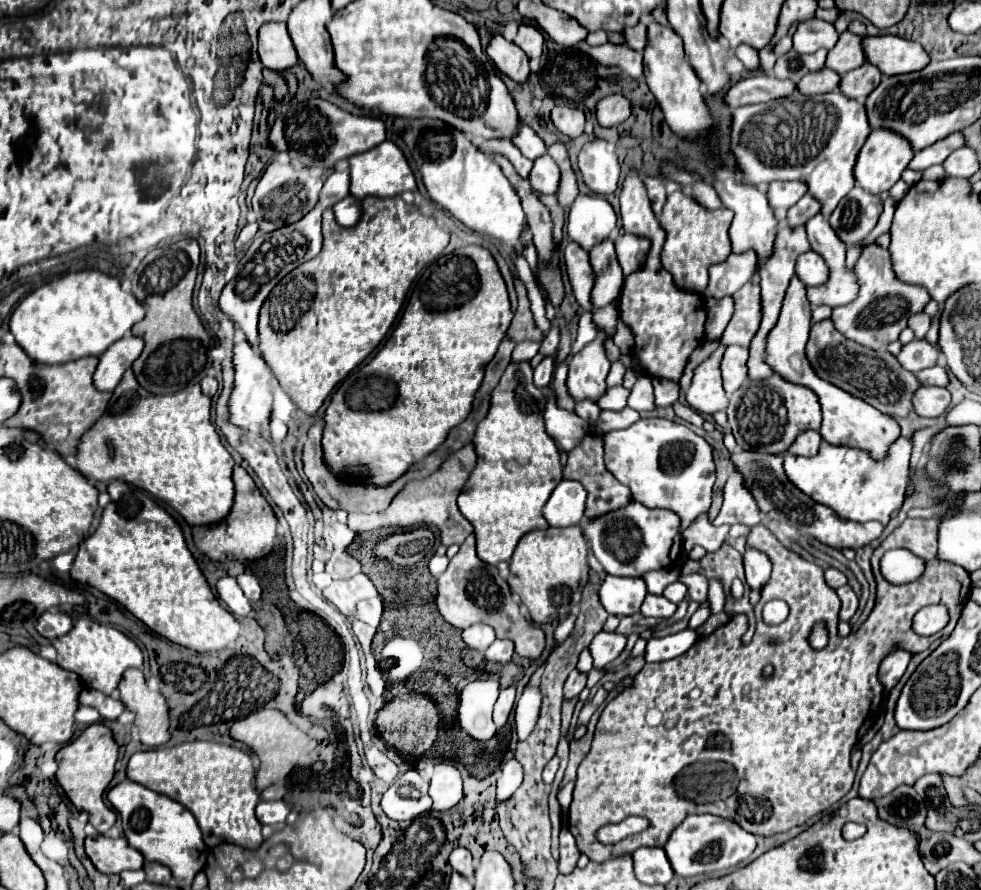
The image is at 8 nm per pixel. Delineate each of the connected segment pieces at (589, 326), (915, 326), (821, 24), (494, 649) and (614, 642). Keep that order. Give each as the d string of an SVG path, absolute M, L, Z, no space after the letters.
M582 312L580 316L580 328L578 328L578 338L572 344L572 354L580 352L588 342L592 342L596 338L596 324L592 322L592 314L590 312Z
M920 312L920 314L914 314L914 316L910 318L908 326L914 330L916 338L924 338L924 336L926 336L926 332L928 332L928 328L930 328L930 322L932 322L932 318L930 318L928 314Z
M810 18L798 24L796 32L794 32L794 50L800 54L812 54L820 48L834 48L834 44L838 42L838 32L834 28L834 24L818 20L818 18Z
M496 639L488 648L486 658L494 663L507 663L512 660L514 644L508 639Z
M600 632L590 644L590 654L594 658L594 668L604 668L610 664L626 646L626 636L616 632Z

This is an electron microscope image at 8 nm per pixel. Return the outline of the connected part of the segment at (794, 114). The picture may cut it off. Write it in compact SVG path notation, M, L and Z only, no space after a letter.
M840 90L818 96L794 92L780 100L740 106L732 116L732 152L738 162L740 180L748 184L802 180L808 184L808 192L822 202L826 218L856 184L856 156L872 128L864 114L864 104L846 98Z

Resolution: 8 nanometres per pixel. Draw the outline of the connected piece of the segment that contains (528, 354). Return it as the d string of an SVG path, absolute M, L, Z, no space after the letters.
M520 342L512 352L512 360L532 360L538 354L540 344L536 342Z

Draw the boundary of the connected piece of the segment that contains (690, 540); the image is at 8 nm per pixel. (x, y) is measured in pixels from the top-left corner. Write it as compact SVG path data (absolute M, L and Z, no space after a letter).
M700 514L686 530L684 530L684 548L686 552L692 550L694 544L704 546L708 552L716 552L724 538L729 532L729 525L722 525L719 527L712 526L710 520L706 520L706 514Z

